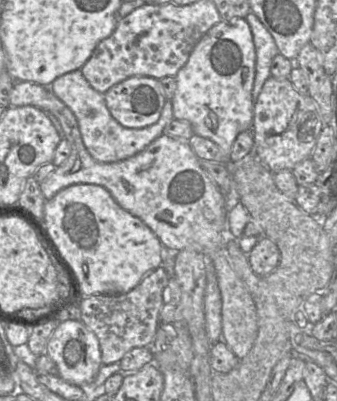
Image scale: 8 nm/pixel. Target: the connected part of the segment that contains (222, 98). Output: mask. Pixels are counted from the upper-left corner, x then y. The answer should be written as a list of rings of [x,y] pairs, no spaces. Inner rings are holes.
[[[245,18],[222,20],[197,43],[187,63],[175,76],[176,90],[171,99],[175,119],[188,122],[193,133],[212,140],[230,158],[233,143],[243,131],[252,129],[254,102],[252,90],[256,73],[256,52],[253,36]]]

